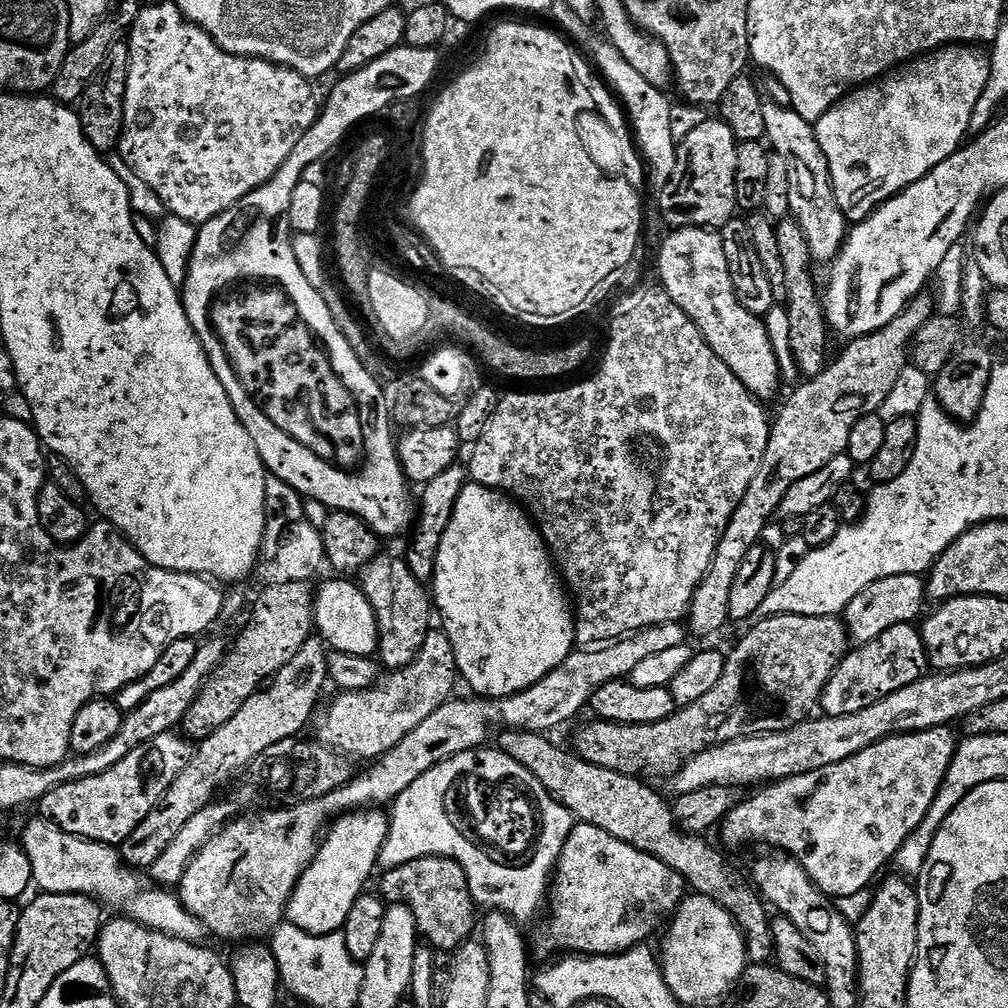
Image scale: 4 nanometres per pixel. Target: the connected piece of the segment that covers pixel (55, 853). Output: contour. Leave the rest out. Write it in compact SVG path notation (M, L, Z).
M35 818L24 828L24 840L22 847L24 853L30 858L32 867L32 879L35 887L41 893L53 892L54 894L82 894L91 896L100 901L101 905L109 909L121 908L121 913L127 914L138 924L144 924L152 928L155 932L161 932L174 938L191 940L193 942L203 941L206 936L204 923L194 914L190 914L184 909L184 904L180 901L179 895L167 887L149 886L144 888L144 884L139 880L137 873L129 868L120 858L119 851L111 844L95 844L92 840L84 840L81 836L66 834L56 824L51 824L43 818Z

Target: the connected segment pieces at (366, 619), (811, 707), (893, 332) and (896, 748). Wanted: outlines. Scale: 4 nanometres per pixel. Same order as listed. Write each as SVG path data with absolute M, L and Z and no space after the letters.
M348 578L332 579L336 580L326 581L321 588L317 587L314 592L312 619L319 639L323 640L325 645L333 652L345 652L346 654L375 657L380 647L378 622L376 621L376 615L370 606L370 602L366 598L363 588L360 587L359 583L353 582Z
M771 616L756 620L752 626L737 642L736 649L727 653L722 678L718 686L706 694L706 698L698 698L698 702L680 708L670 718L653 724L611 724L609 720L593 719L593 724L586 725L576 736L576 755L591 764L624 772L627 776L639 777L643 774L645 777L671 778L683 764L708 748L741 740L743 736L785 732L809 719L817 711L820 695L824 693L834 670L849 651L848 630L843 619L835 616Z
M931 295L914 297L904 313L894 318L894 322L882 326L882 330L874 334L847 341L848 349L837 360L835 357L822 374L805 379L801 388L792 388L792 397L781 406L780 413L777 416L775 413L771 421L772 433L762 458L762 466L758 466L758 474L754 474L750 490L746 490L738 510L734 510L732 520L718 542L712 569L696 588L692 604L688 607L686 628L691 635L693 632L696 636L712 636L729 623L730 586L734 586L734 578L738 578L738 566L742 566L742 558L746 558L754 545L761 543L762 530L766 530L768 523L777 515L786 492L799 479L817 473L831 459L847 453L847 443L850 442L850 432L855 423L864 415L879 413L899 374L910 364L914 334L922 330L933 314L934 300Z
M945 726L943 728L931 728L925 732L907 732L901 736L891 736L889 740L883 740L858 754L854 754L854 758L846 758L846 762L834 762L834 766L822 766L822 770L814 770L801 776L791 776L785 780L769 783L757 791L761 791L757 796L752 796L749 800L748 797L741 799L740 803L736 805L736 809L728 813L722 824L724 840L732 848L740 848L743 844L752 843L769 844L772 847L769 849L779 850L781 853L787 854L796 860L811 878L814 886L828 897L837 898L839 896L852 895L867 889L872 884L870 883L871 880L887 864L889 867L895 861L902 842L906 842L906 838L910 838L910 834L914 834L914 830L918 830L918 826L922 826L922 818L926 818L926 810L930 810L930 806L946 778L946 770L956 753L958 736L956 732L954 734L952 731L951 727Z

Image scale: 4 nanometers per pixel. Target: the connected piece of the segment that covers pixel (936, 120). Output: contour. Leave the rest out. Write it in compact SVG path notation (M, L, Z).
M954 44L918 56L899 68L885 72L879 80L852 89L820 120L815 121L817 140L829 163L834 196L848 222L859 222L871 216L891 196L918 182L934 166L950 158L969 135L974 106L990 76L989 53L971 44Z

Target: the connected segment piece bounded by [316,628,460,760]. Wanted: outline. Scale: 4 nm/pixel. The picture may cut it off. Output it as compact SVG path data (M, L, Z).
M429 629L423 640L423 649L413 664L387 673L374 687L339 693L320 724L317 739L325 746L355 759L379 759L453 697L459 676L457 658L448 636L443 629Z

